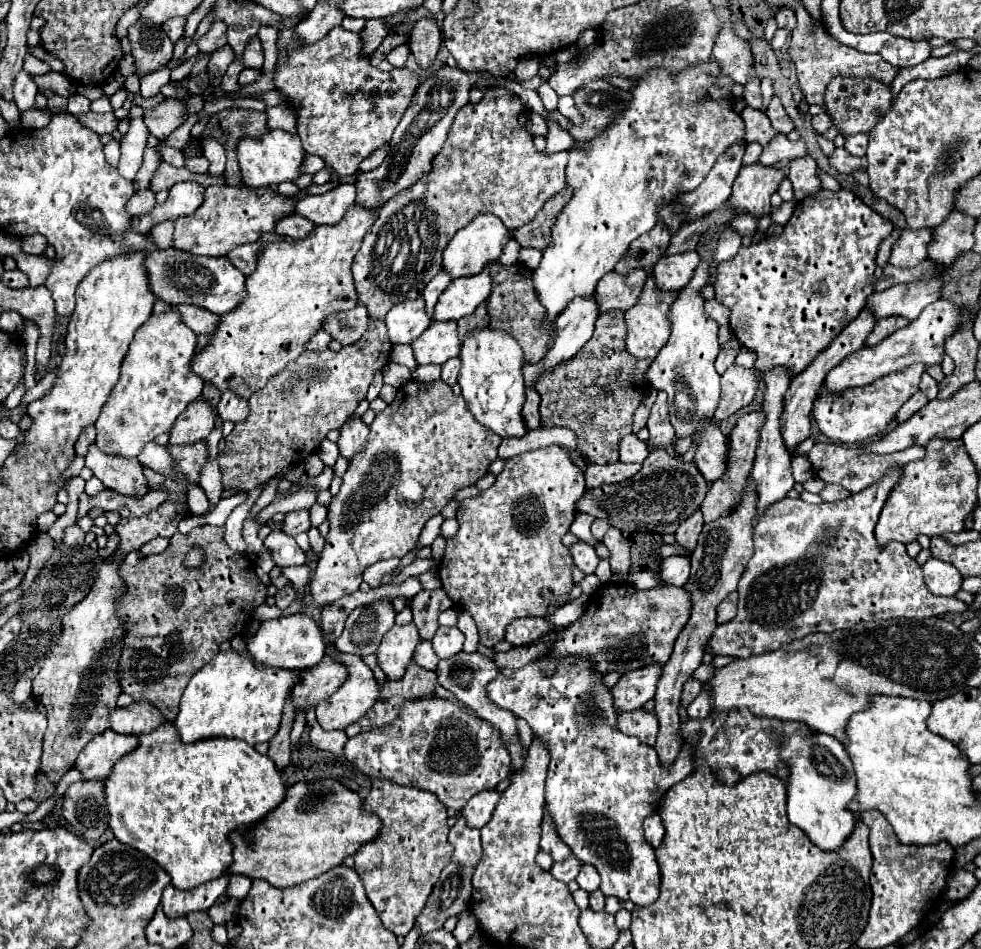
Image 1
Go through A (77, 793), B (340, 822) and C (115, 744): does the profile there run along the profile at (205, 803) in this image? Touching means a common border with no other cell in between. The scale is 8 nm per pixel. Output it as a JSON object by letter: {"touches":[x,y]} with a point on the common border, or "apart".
{"A":{"touches":[105,803]},"B":{"touches":[246,828]},"C":{"touches":[123,756]}}

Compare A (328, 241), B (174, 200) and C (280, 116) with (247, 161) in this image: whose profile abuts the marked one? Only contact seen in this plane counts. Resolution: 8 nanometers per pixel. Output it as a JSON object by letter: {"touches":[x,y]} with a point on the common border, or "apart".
{"A":"apart","B":"apart","C":{"touches":[283,129]}}

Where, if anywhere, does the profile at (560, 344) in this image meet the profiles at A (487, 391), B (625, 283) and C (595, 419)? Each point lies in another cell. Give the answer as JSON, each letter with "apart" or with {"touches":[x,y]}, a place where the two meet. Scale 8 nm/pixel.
{"A":{"touches":[523,376]},"B":{"touches":[596,302]},"C":{"touches":[573,356]}}

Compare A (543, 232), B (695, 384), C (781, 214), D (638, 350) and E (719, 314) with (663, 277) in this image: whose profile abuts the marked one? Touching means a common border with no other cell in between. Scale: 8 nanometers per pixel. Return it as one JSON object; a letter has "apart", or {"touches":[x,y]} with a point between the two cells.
{"A":"apart","B":{"touches":[693,272]},"C":"apart","D":{"touches":[658,285]},"E":"apart"}

